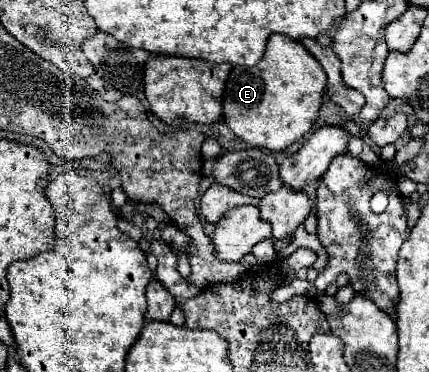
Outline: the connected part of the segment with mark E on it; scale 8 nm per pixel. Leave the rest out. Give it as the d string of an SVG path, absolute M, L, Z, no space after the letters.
M272 34L256 66L234 66L224 88L222 116L228 128L252 146L284 150L300 140L316 122L326 88L326 72L318 60L284 34Z

